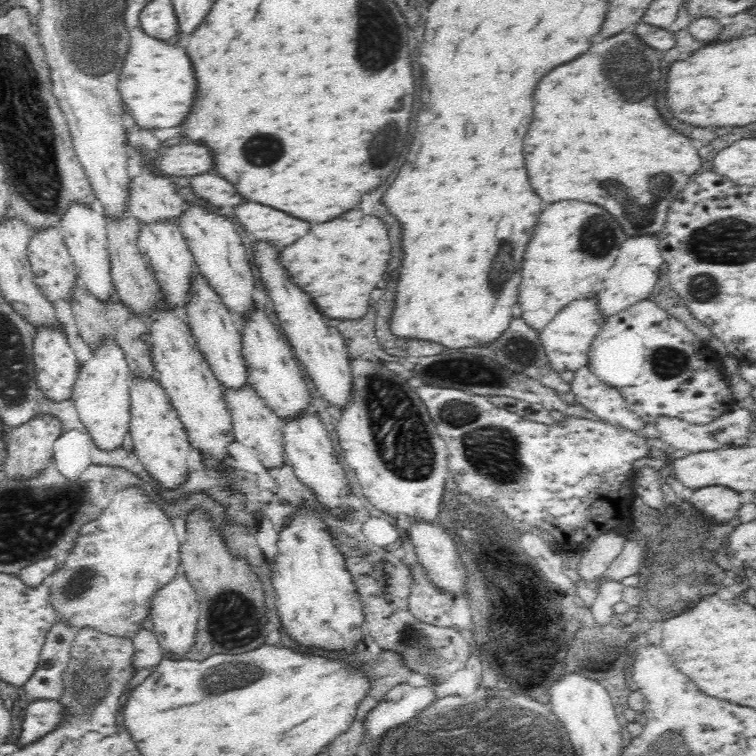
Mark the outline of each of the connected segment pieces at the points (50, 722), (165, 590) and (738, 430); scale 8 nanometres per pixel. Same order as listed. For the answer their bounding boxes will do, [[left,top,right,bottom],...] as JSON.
[[13,698,62,748],[147,569,199,658],[651,407,750,453]]

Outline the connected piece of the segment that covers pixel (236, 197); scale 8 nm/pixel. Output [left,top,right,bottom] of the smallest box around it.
[184,172,247,210]

